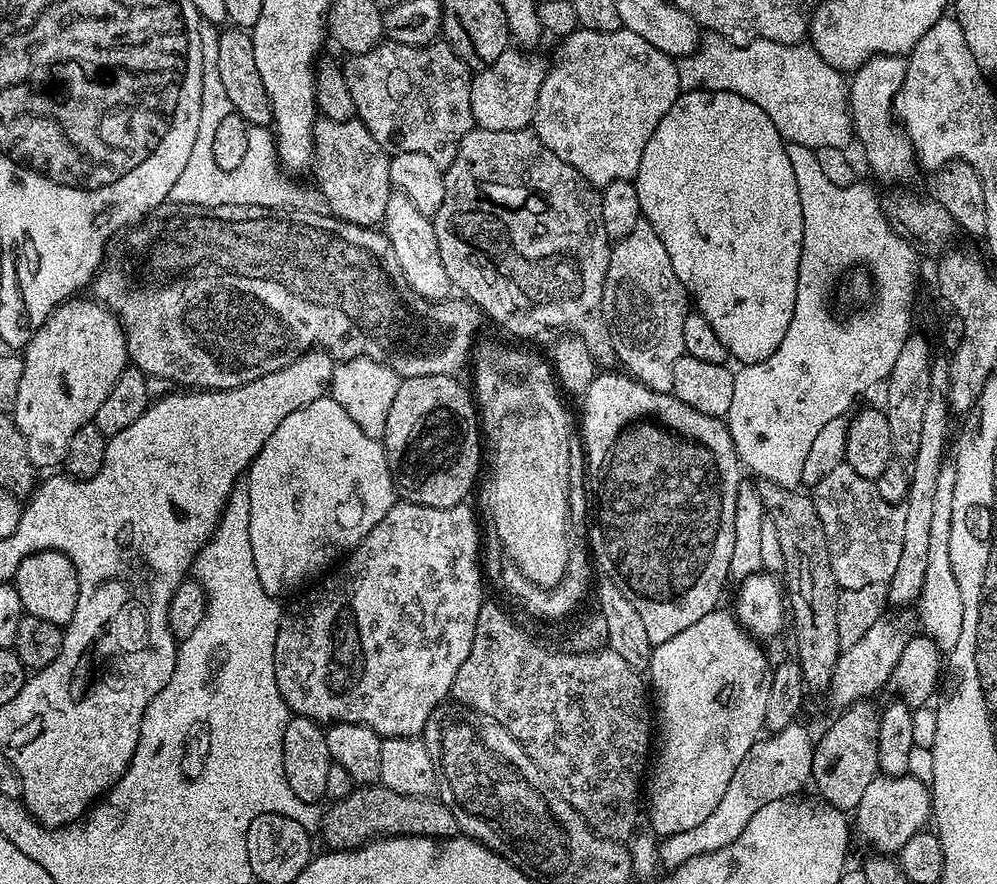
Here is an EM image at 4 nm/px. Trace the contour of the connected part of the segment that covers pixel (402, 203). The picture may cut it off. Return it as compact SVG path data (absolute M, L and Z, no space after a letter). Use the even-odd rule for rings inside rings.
M394 190L386 202L386 214L382 221L382 231L388 237L391 255L400 263L404 280L419 297L439 302L453 291L446 266L442 266L442 254L438 254L438 238L434 226L426 214L414 206L414 202L402 191Z

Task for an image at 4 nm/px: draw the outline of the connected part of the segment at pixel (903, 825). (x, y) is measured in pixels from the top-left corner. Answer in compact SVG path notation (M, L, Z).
M877 774L870 782L870 786L866 786L866 791L862 794L862 802L858 802L858 806L854 810L854 828L860 831L860 836L869 844L870 847L876 848L880 854L896 854L902 846L906 846L906 842L910 838L914 838L914 834L925 831L926 825L929 823L932 814L932 797L930 788L923 780L916 780L913 776L885 776Z

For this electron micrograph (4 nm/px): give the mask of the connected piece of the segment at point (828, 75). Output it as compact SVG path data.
M708 34L703 37L702 43L696 48L691 55L683 57L678 64L678 78L680 79L681 89L685 93L696 92L699 88L704 88L707 92L737 92L742 98L746 98L750 102L754 102L754 106L760 106L770 118L770 122L774 122L776 131L788 144L801 144L813 150L817 148L825 148L826 146L834 146L835 148L847 149L848 143L853 143L854 129L852 126L852 113L848 106L848 86L849 81L846 79L845 73L839 68L832 68L820 57L811 43L801 42L799 44L783 44L782 42L774 42L773 40L753 40L752 43L746 45L733 44L730 40L725 40L723 36Z

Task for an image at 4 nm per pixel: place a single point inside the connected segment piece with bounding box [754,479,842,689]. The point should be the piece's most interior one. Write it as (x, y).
(812, 594)

